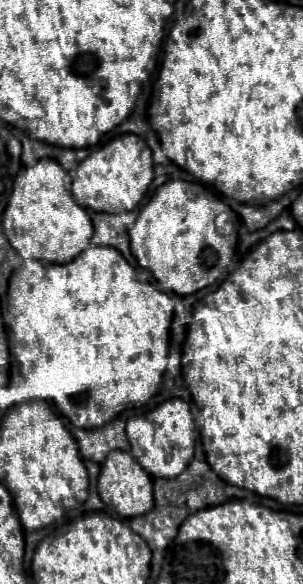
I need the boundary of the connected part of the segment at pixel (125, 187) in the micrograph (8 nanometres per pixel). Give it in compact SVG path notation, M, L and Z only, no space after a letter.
M126 134L112 140L108 146L94 150L76 170L76 178L72 180L74 200L88 210L120 214L132 210L132 206L142 198L146 186L154 178L152 152L144 138Z

